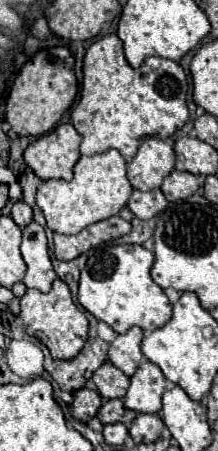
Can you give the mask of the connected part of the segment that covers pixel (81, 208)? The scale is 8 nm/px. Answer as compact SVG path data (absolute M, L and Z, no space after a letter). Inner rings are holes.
M117 150L81 156L73 168L73 180L45 180L37 190L37 206L47 226L57 234L79 234L85 226L111 218L127 204L133 188L125 176L125 158Z

